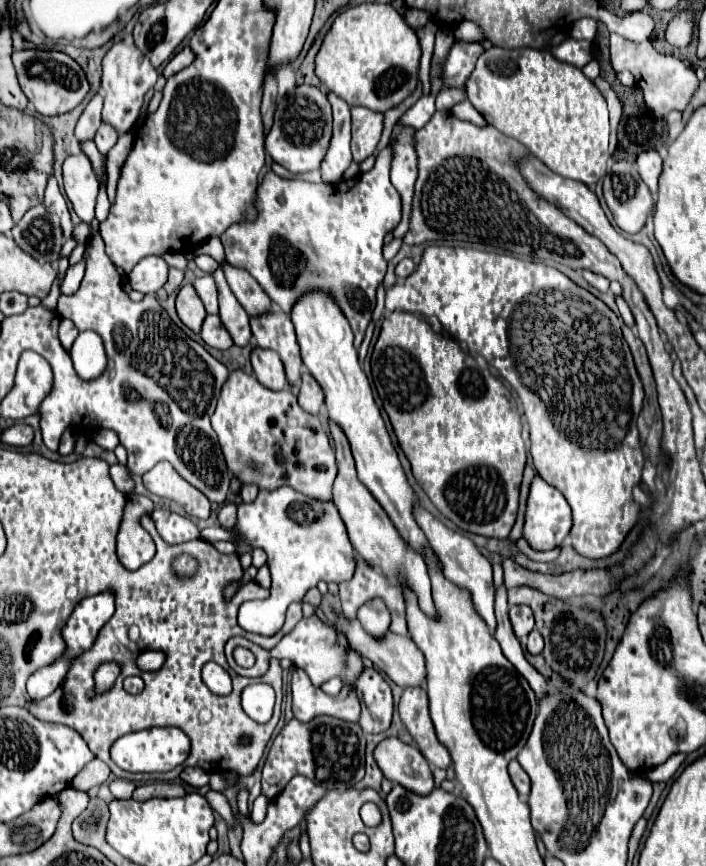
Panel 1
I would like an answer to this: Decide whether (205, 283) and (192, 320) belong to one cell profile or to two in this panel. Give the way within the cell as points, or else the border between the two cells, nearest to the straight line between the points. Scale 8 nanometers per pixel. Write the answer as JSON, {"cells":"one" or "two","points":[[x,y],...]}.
{"cells":"two","points":[[192,284],[193,288],[196,290],[197,296],[200,298],[201,304],[204,305],[204,309],[207,314]]}

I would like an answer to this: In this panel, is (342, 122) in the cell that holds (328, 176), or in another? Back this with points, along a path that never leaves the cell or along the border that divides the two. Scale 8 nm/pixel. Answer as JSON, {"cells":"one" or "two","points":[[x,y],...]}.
{"cells":"one","points":[[336,150]]}

